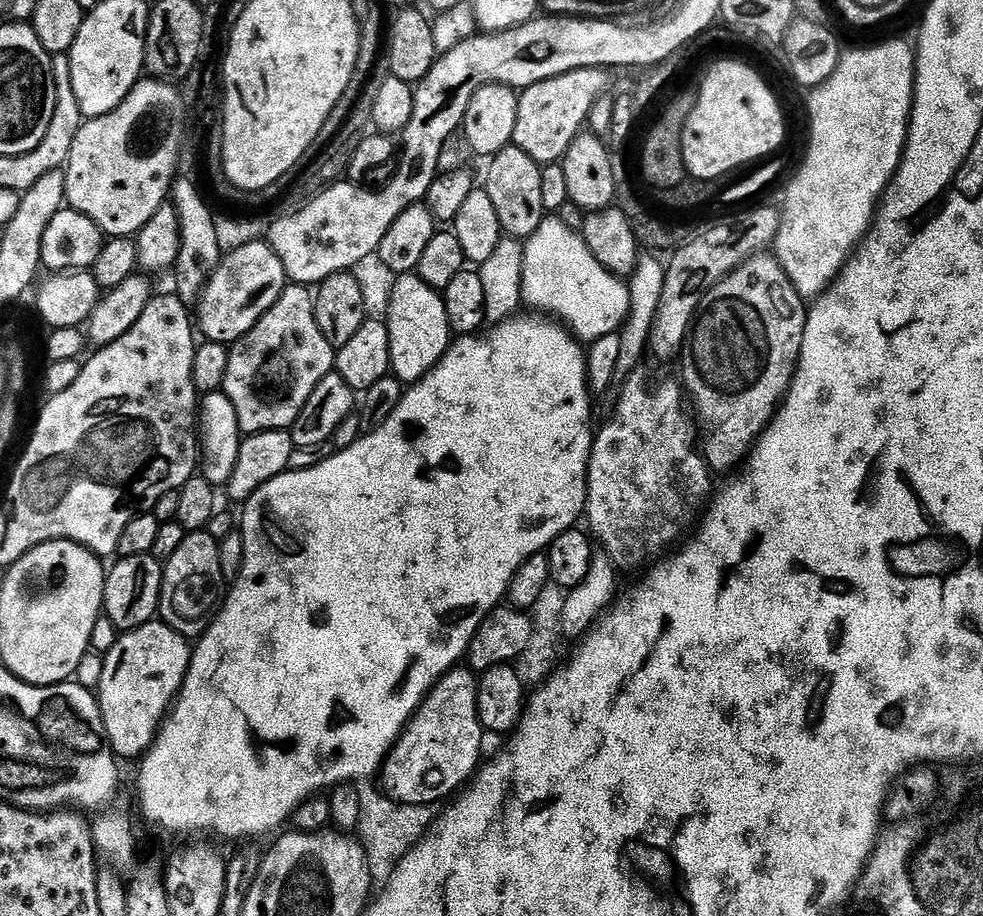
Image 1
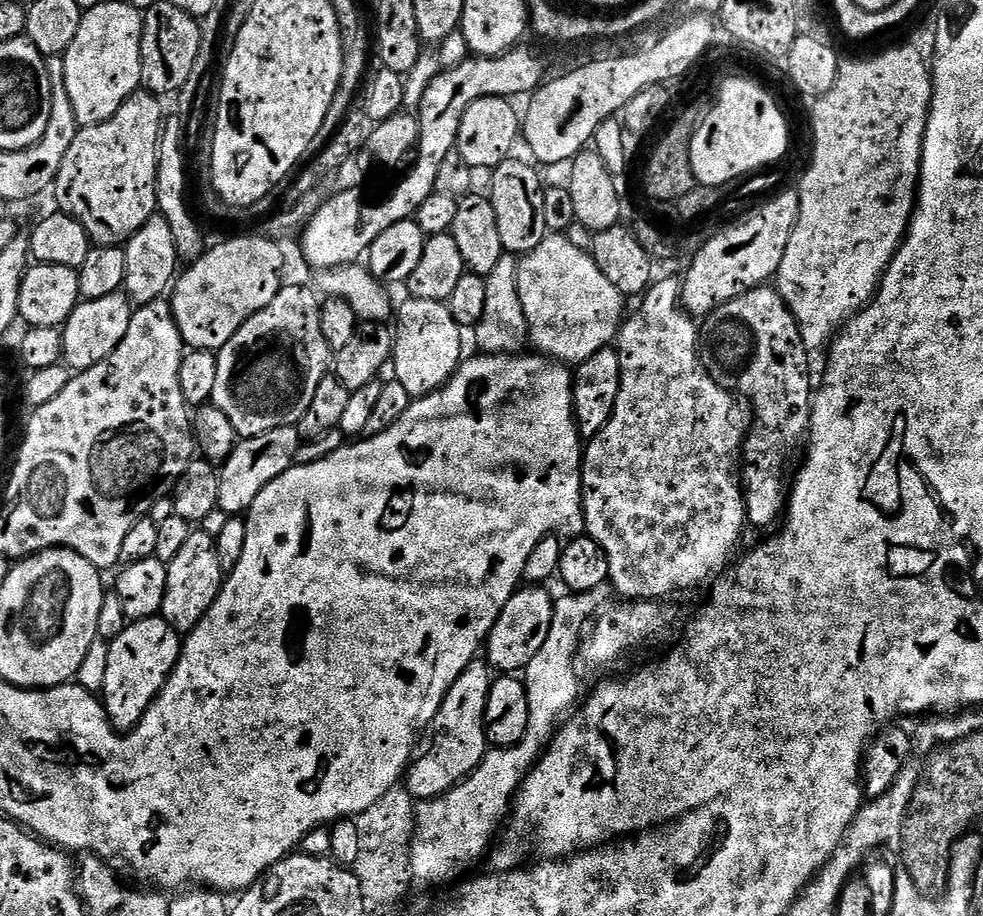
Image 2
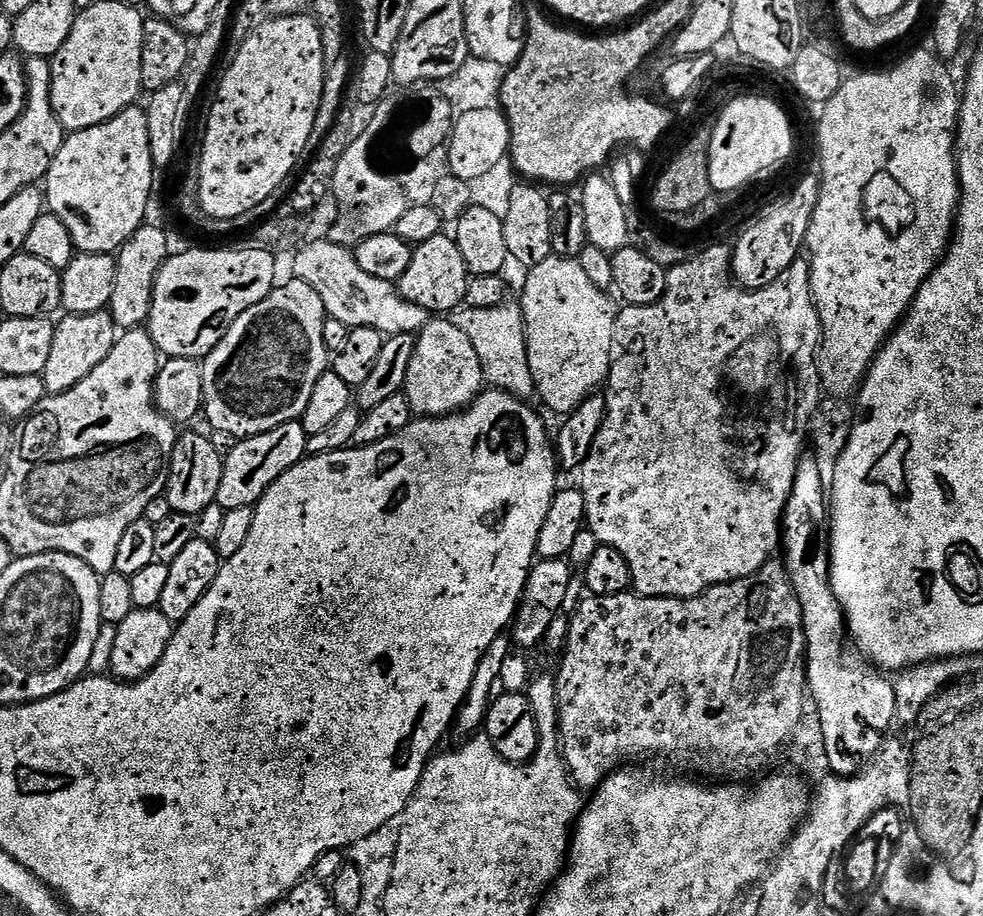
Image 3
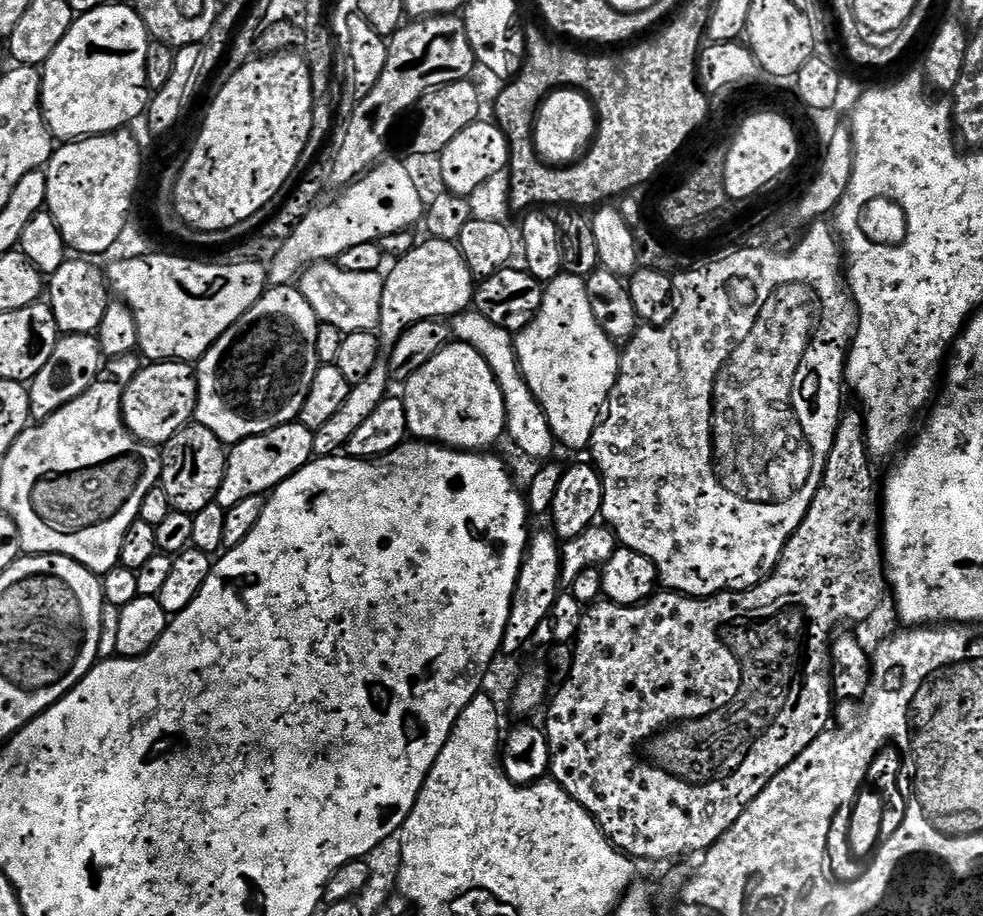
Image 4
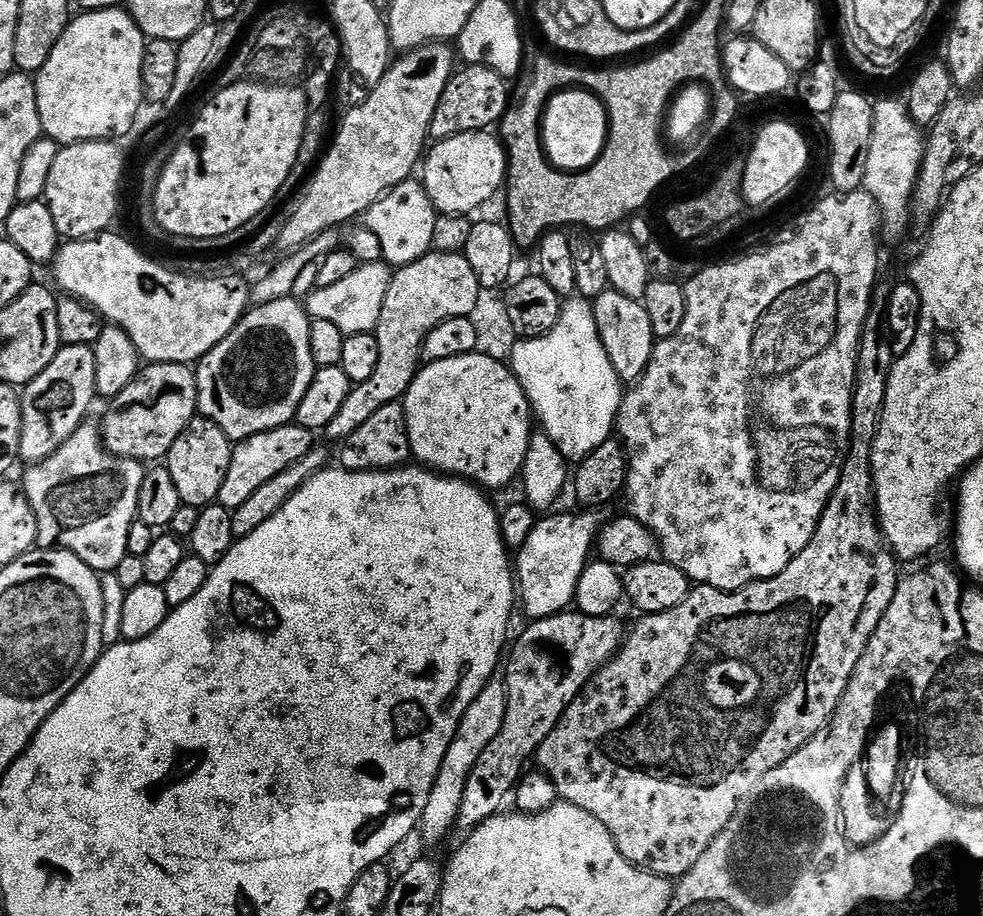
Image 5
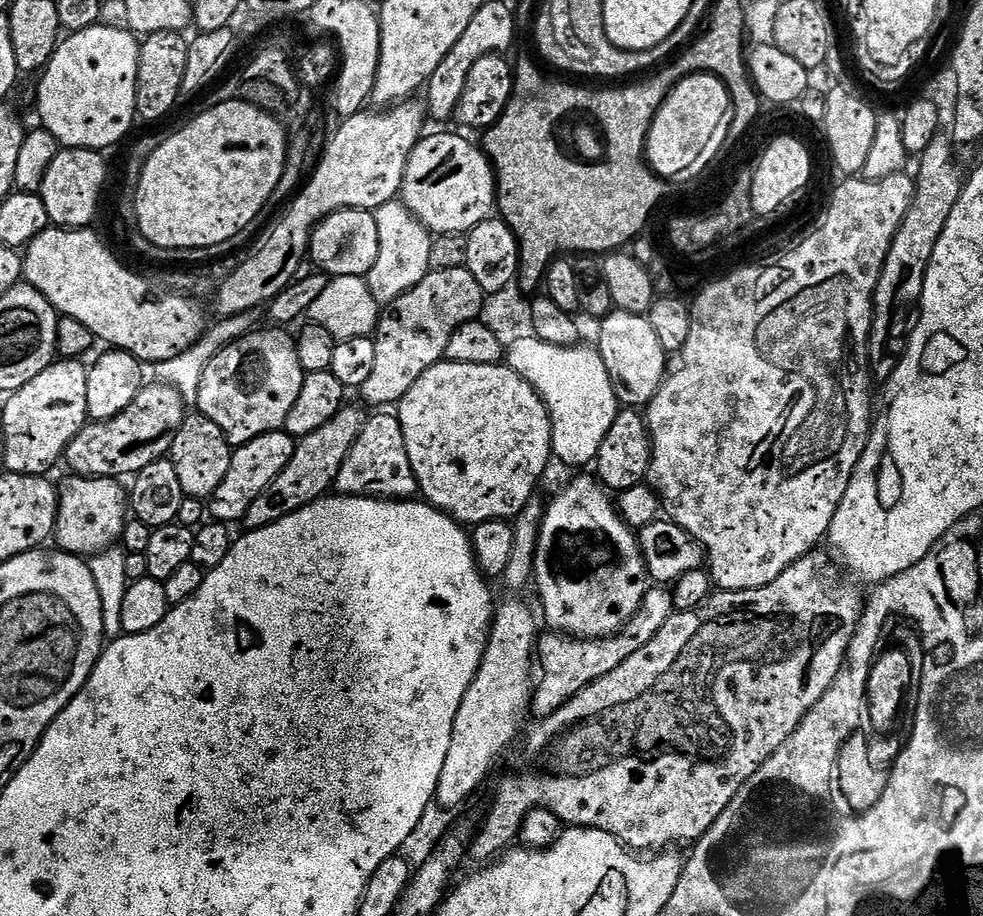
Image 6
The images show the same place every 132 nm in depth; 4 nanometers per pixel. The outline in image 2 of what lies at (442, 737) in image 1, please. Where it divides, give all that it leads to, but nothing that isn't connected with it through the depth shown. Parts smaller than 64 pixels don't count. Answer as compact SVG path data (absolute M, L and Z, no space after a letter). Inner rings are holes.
M477 658L472 660L471 666L455 680L433 720L433 729L438 732L434 738L435 747L424 756L422 754L406 774L407 793L411 797L424 801L444 796L467 779L484 760L490 748L485 726L485 708L493 679L491 665L485 659Z

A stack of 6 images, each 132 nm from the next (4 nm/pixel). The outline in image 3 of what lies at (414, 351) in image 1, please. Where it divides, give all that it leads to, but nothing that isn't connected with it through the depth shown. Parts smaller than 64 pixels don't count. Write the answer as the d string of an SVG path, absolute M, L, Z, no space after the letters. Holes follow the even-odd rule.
M433 318L416 336L416 353L410 362L410 370L406 374L403 395L407 396L413 413L417 417L450 416L454 412L467 409L468 405L485 391L486 377L484 367L478 358L478 350L474 350L474 342L466 338L466 334L458 326L451 324L448 318Z

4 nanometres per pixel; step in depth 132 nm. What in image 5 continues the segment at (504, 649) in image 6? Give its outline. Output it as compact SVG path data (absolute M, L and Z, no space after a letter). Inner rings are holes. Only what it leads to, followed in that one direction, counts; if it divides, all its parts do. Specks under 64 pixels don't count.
M493 678L488 681L486 687L479 692L478 698L470 704L466 710L466 714L460 719L460 725L456 731L456 736L450 742L450 746L446 750L446 758L442 758L442 766L440 773L436 775L434 786L430 790L430 802L426 802L426 810L420 819L420 827L410 834L406 834L406 838L402 838L394 846L388 855L386 861L388 872L391 873L393 879L401 877L414 866L418 860L423 859L424 835L430 843L436 844L448 831L453 831L456 815L460 809L462 802L462 790L466 786L466 778L469 777L470 770L473 769L474 763L478 760L478 755L482 754L489 742L493 740L495 734L502 728L502 722L505 721L505 688L503 679Z

